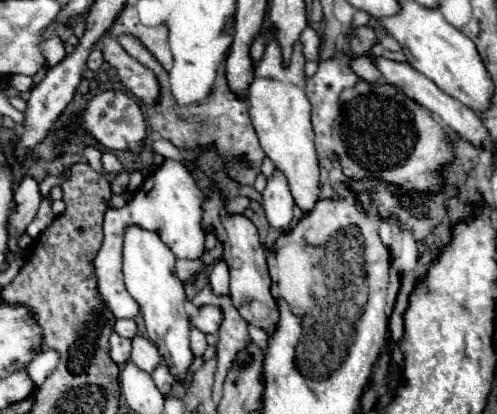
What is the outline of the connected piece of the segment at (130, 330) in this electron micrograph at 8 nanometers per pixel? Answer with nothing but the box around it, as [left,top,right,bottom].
[113,319,137,337]

